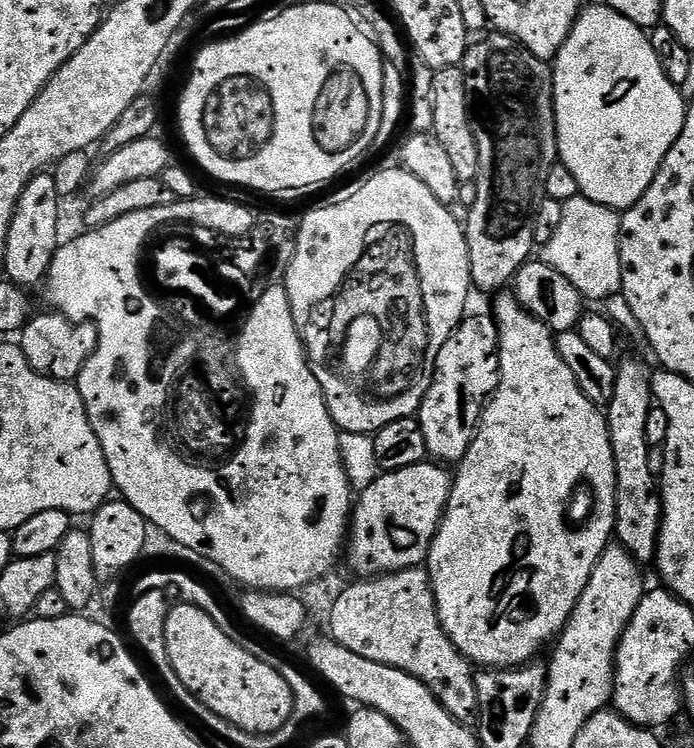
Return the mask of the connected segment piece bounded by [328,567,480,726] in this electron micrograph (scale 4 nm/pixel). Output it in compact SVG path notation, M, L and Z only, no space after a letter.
M423 567L407 568L375 578L360 578L355 582L357 584L352 584L337 594L336 601L328 612L331 639L337 640L339 644L346 646L346 650L362 658L370 658L370 662L382 662L418 678L458 723L465 726L475 725L480 718L480 703L474 665L456 649L454 642L450 642L446 630L441 626L427 571Z

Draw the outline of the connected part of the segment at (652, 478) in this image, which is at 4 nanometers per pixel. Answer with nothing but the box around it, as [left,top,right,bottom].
[606,360,662,565]

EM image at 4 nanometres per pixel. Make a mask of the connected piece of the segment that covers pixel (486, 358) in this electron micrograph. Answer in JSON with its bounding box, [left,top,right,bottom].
[418,315,500,466]

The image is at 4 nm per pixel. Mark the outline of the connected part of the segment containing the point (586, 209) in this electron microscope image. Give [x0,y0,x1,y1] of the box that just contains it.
[542,194,622,301]

